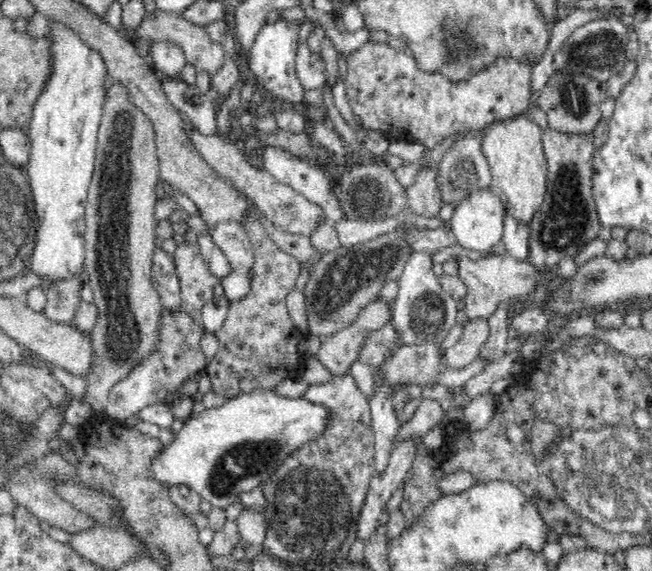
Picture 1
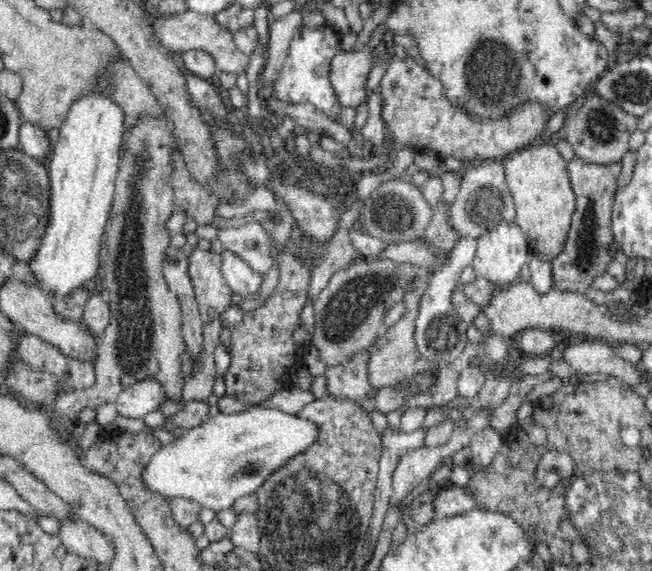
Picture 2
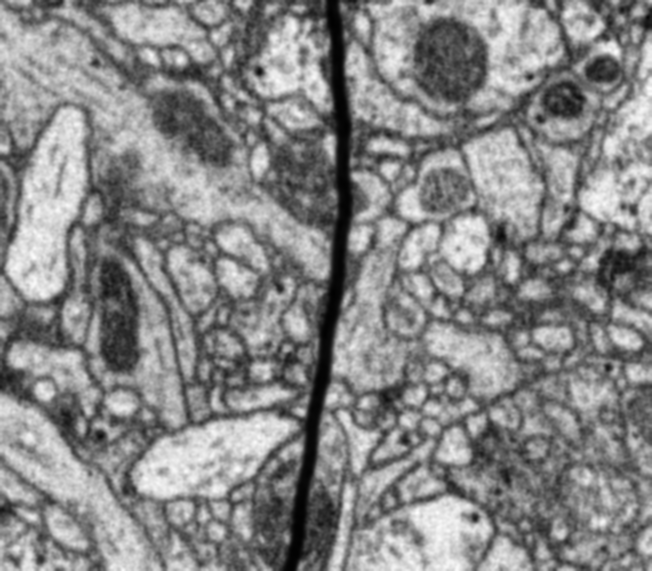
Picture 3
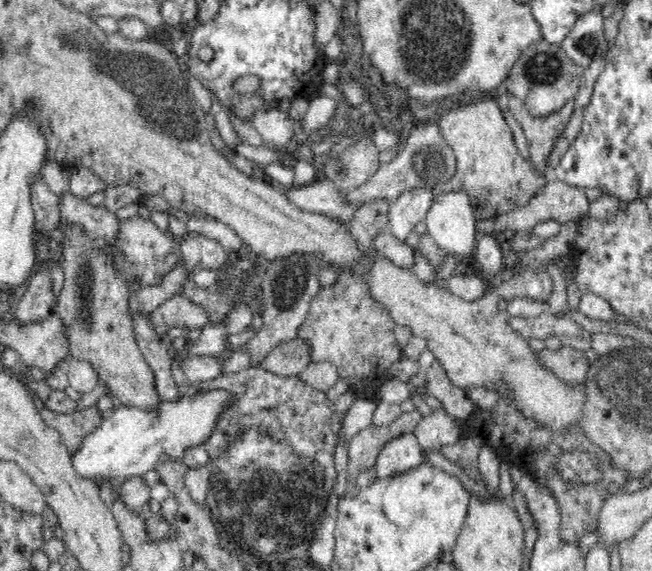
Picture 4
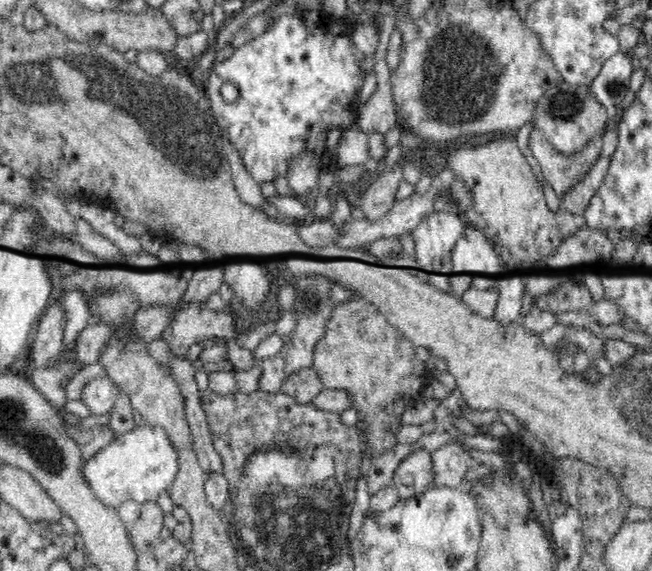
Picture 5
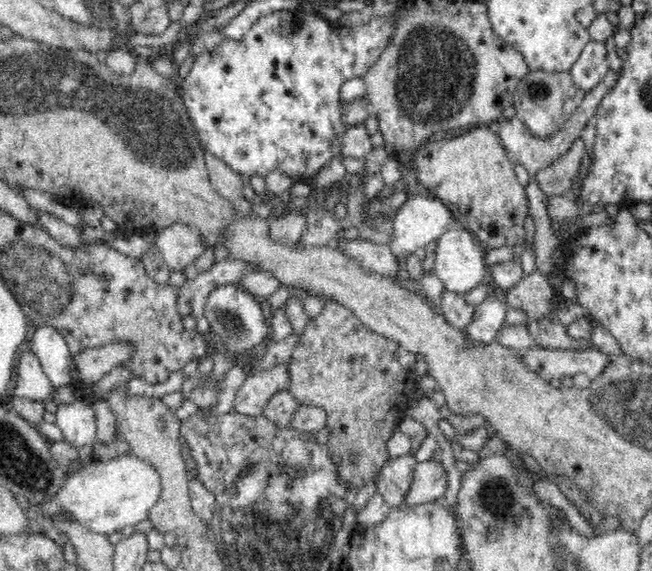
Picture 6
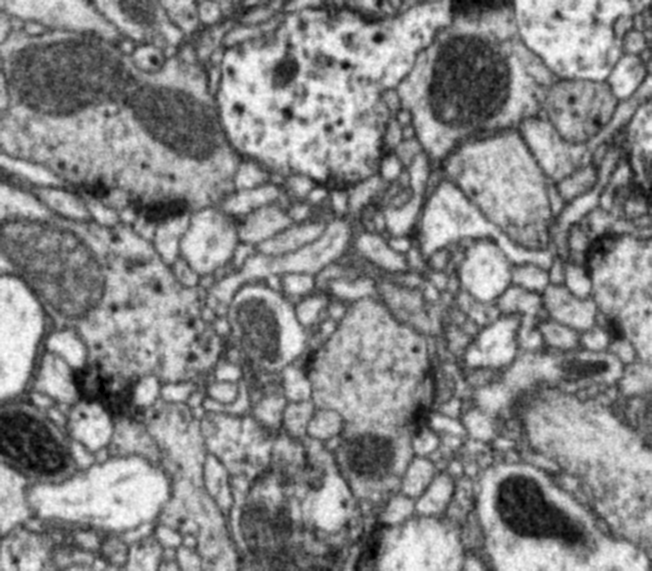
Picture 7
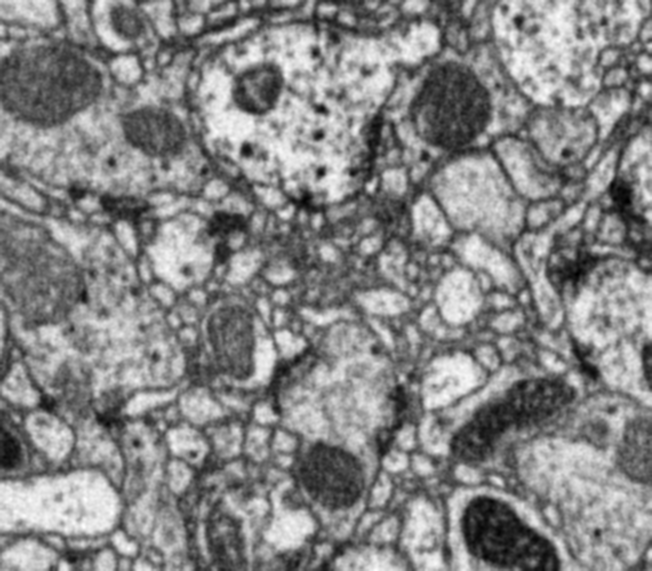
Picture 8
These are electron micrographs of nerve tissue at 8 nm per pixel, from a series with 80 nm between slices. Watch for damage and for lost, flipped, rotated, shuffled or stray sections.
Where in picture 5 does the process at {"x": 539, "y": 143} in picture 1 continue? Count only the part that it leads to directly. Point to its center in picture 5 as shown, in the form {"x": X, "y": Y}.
{"x": 507, "y": 203}

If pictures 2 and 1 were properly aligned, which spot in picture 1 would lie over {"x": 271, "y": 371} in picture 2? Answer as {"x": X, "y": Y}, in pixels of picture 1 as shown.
{"x": 260, "y": 362}

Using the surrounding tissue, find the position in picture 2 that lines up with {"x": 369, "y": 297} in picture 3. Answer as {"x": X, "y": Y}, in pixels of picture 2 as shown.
{"x": 410, "y": 312}

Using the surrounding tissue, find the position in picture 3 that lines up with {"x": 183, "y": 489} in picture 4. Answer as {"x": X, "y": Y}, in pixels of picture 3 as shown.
{"x": 226, "y": 519}

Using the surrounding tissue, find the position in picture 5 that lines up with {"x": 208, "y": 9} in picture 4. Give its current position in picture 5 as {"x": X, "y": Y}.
{"x": 232, "y": 42}

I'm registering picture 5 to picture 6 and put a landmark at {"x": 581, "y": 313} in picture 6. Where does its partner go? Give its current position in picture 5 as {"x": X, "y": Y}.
{"x": 601, "y": 298}

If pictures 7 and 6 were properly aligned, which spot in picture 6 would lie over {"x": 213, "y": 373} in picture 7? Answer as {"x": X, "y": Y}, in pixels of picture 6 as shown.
{"x": 190, "y": 377}

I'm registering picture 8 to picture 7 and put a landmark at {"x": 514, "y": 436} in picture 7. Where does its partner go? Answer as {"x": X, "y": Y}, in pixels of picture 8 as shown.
{"x": 480, "y": 457}

